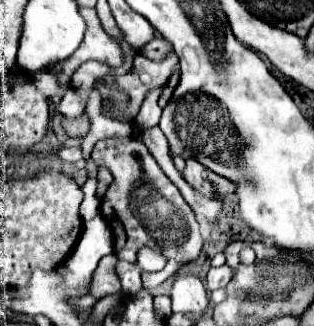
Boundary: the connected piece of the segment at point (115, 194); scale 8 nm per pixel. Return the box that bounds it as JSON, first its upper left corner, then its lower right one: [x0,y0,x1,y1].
[92,136,202,288]

